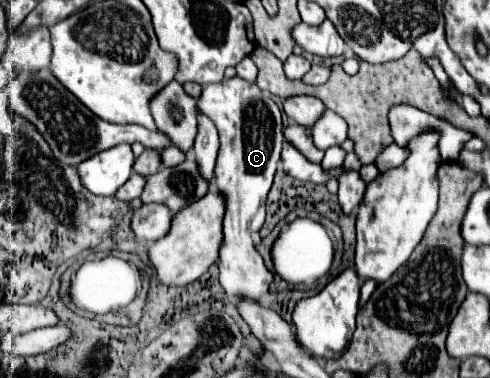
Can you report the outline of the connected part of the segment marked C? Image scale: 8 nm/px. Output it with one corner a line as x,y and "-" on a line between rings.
239,76
225,78
217,84
207,84
197,106
215,122
221,138
215,184
227,198
227,214
223,220
225,240
219,252
219,282
231,300
259,302
259,298
269,292
273,272
265,268
263,258
253,246
251,234
261,230
265,222
267,192
273,184
273,174
285,142
281,112
273,100
263,98
257,84

